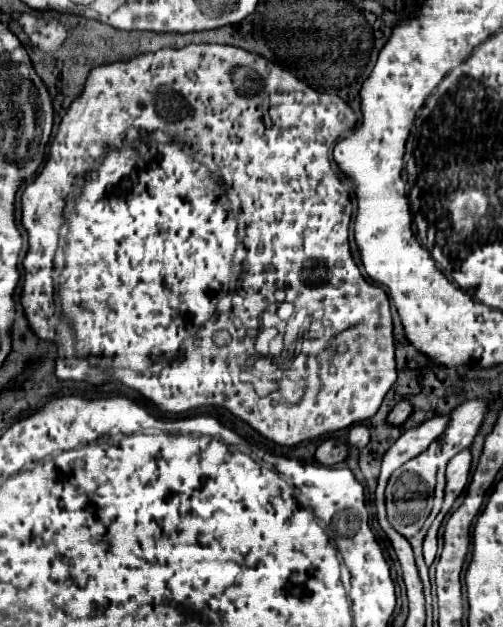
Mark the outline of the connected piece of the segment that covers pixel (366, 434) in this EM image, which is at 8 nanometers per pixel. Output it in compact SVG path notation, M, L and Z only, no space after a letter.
M354 425L354 427L348 431L348 445L350 445L350 447L362 449L362 447L366 447L368 441L370 441L370 431L368 431L368 427L364 427L364 425Z

